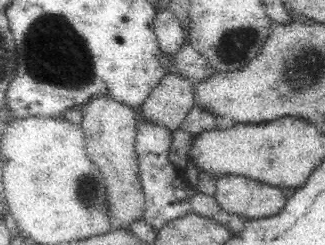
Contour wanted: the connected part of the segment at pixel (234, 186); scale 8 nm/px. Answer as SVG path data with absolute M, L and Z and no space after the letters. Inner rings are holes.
M223 174L215 180L214 198L219 206L246 221L274 216L287 201L282 189L243 176Z

